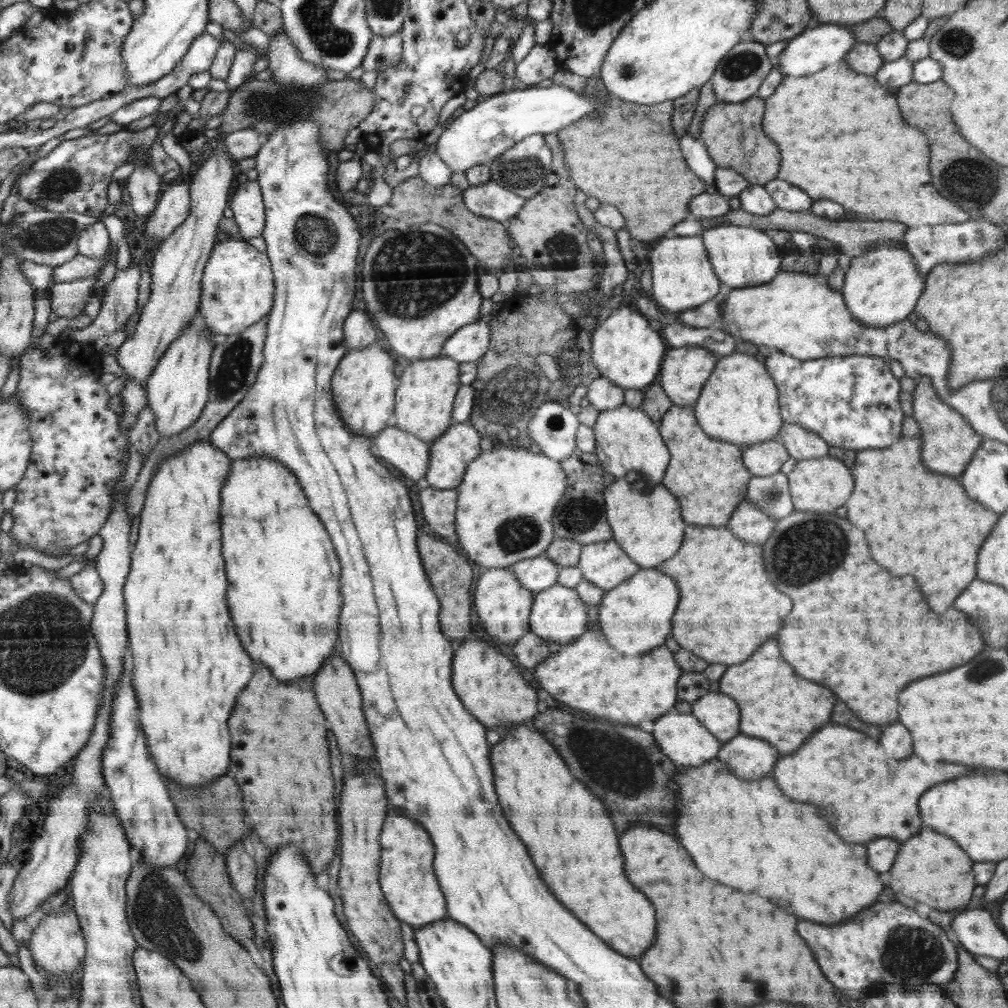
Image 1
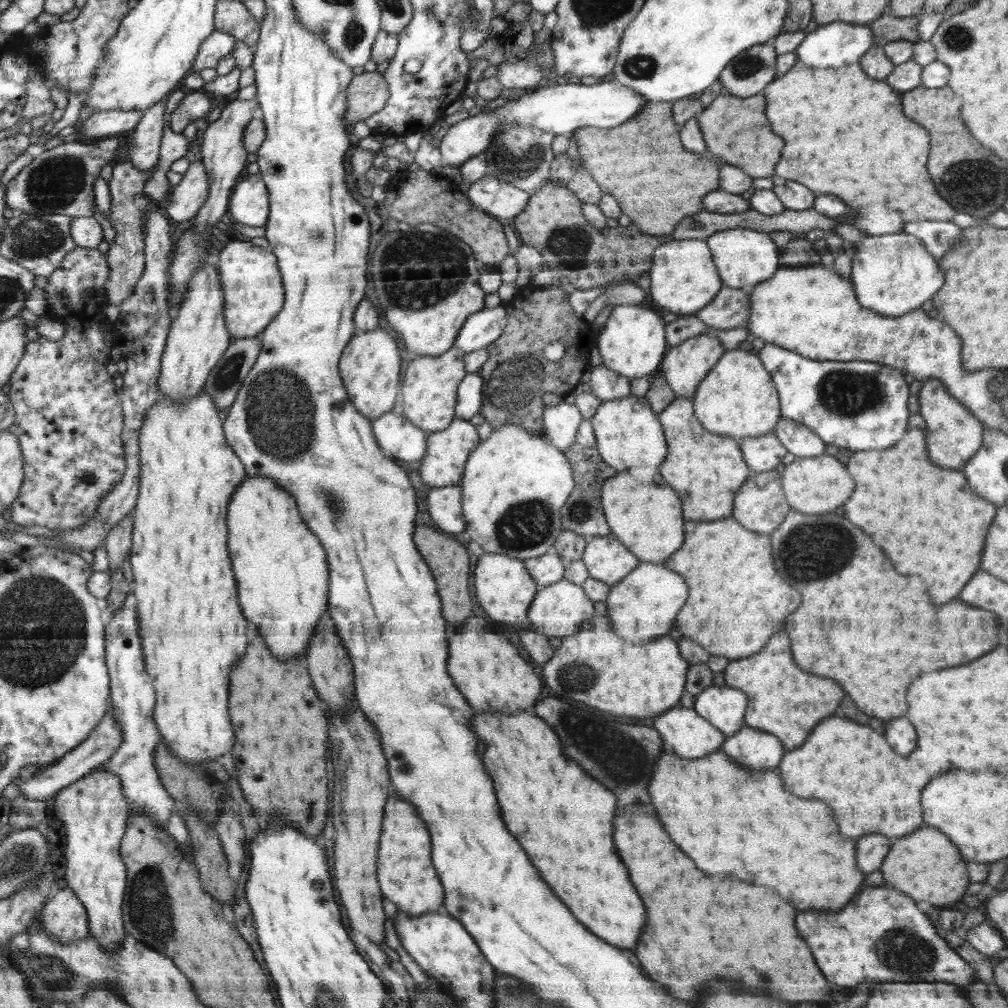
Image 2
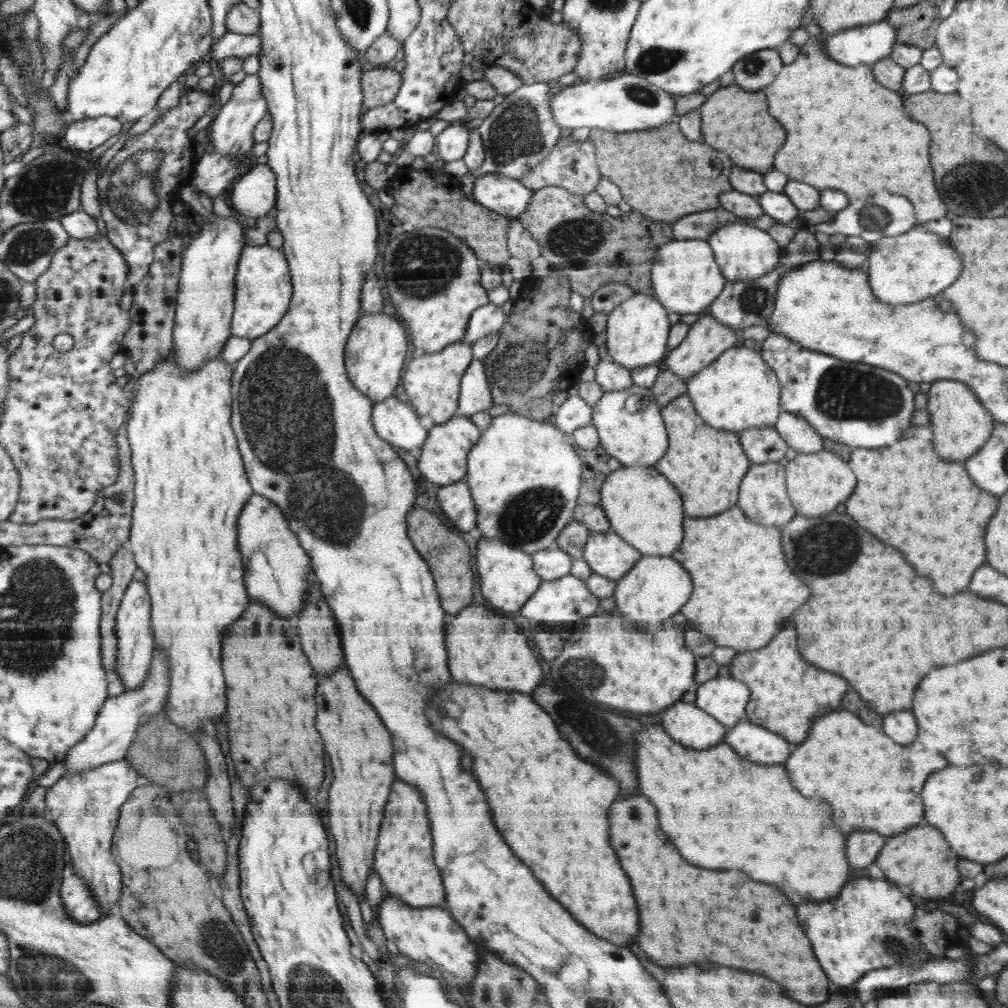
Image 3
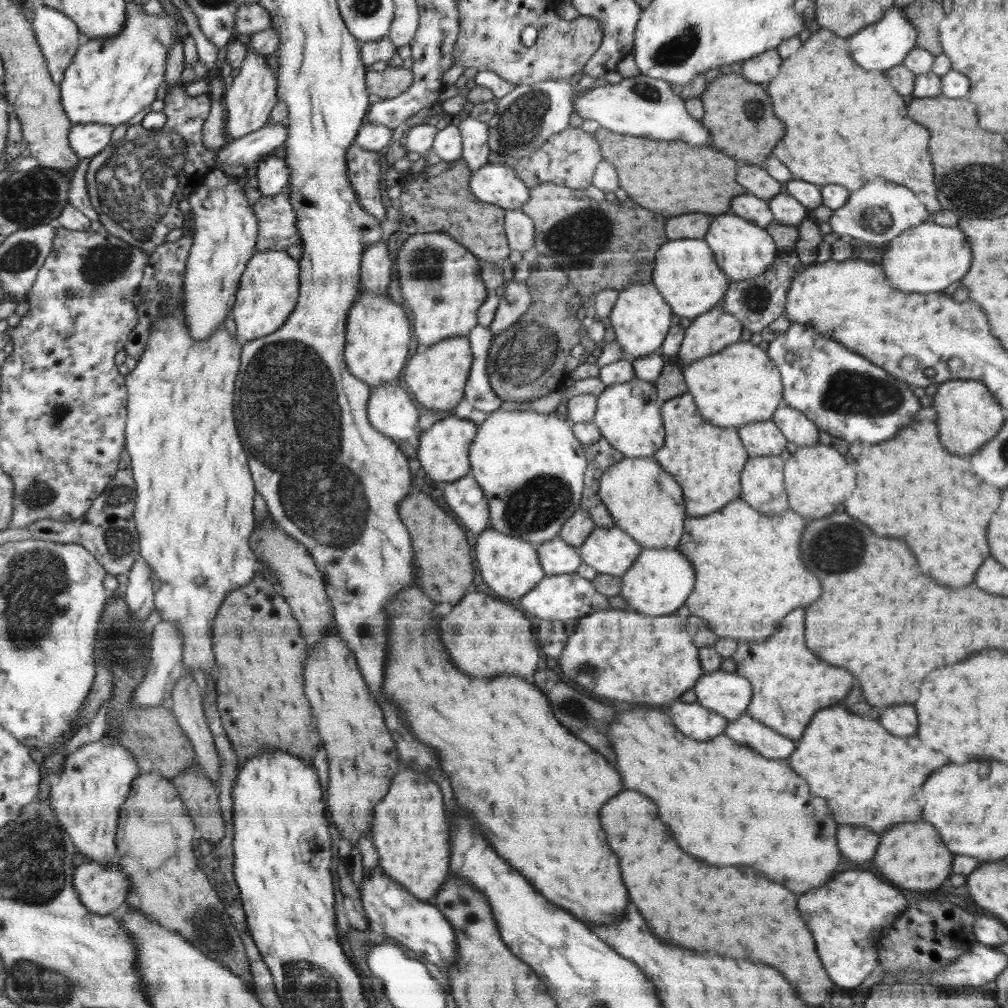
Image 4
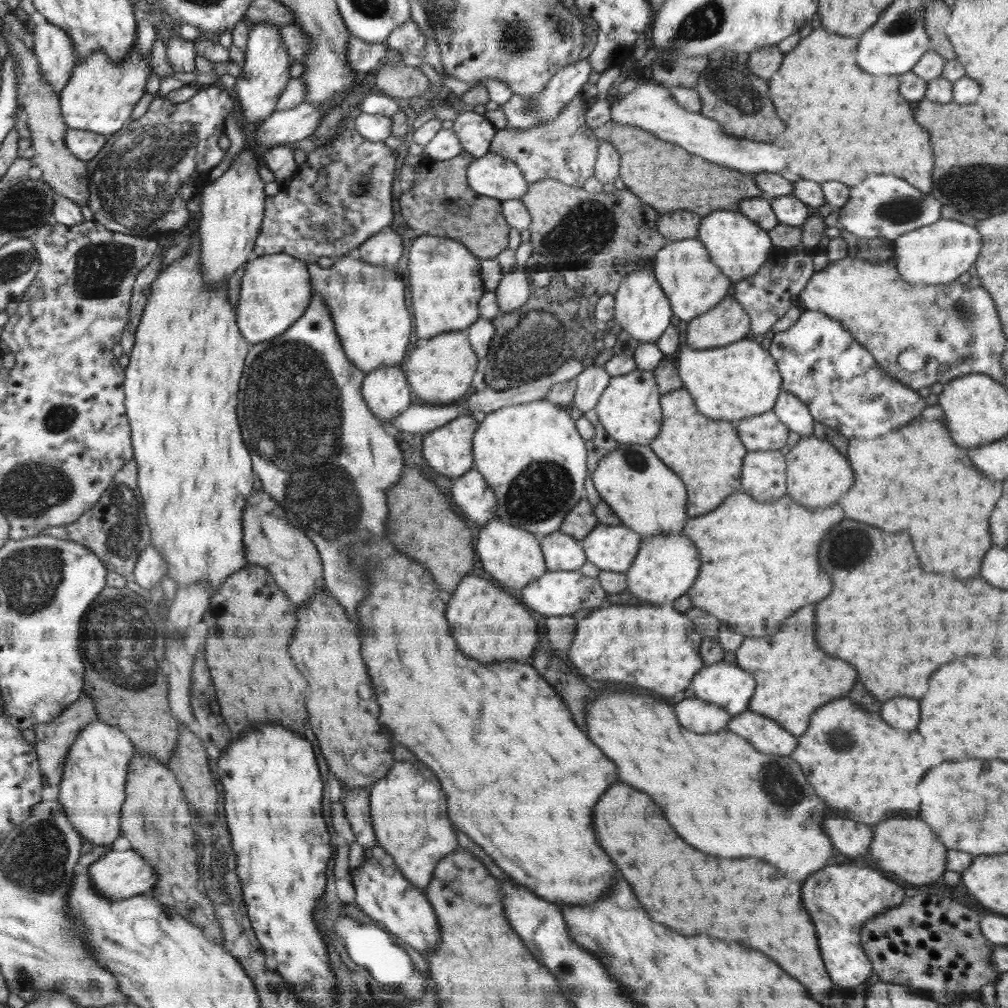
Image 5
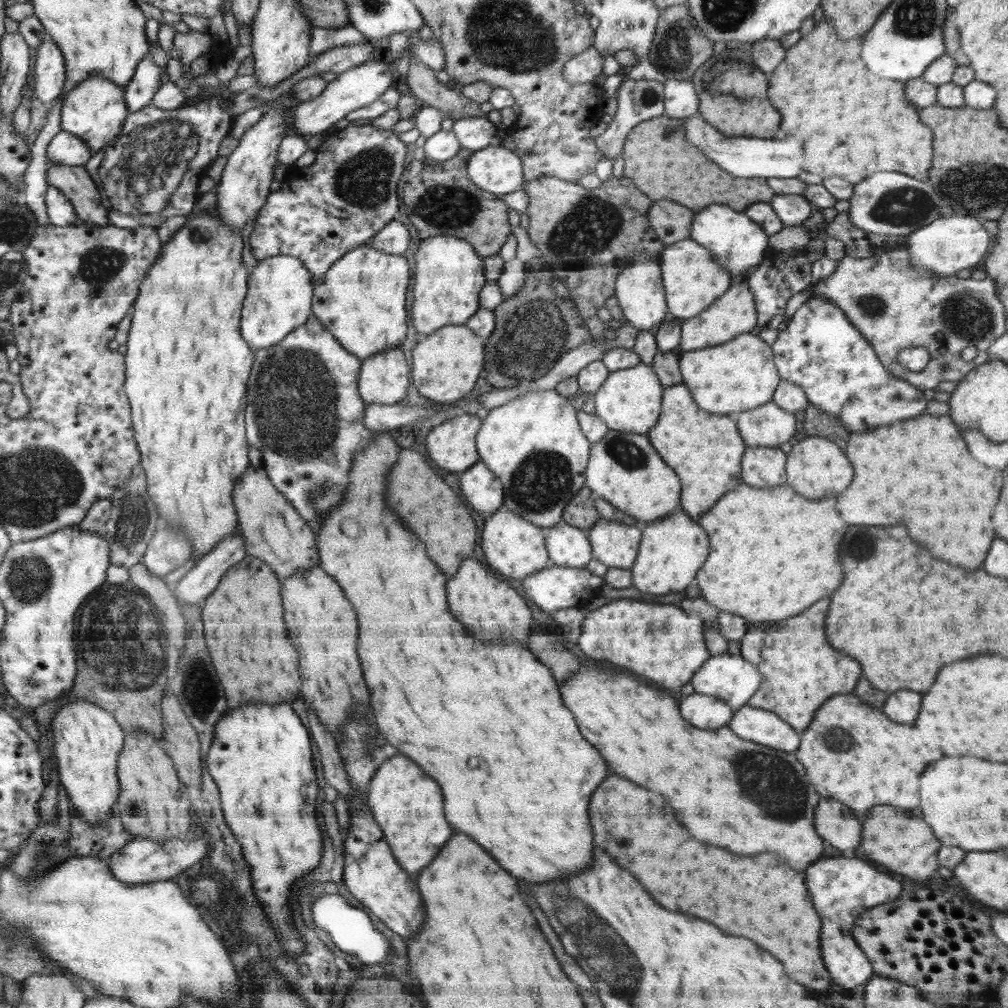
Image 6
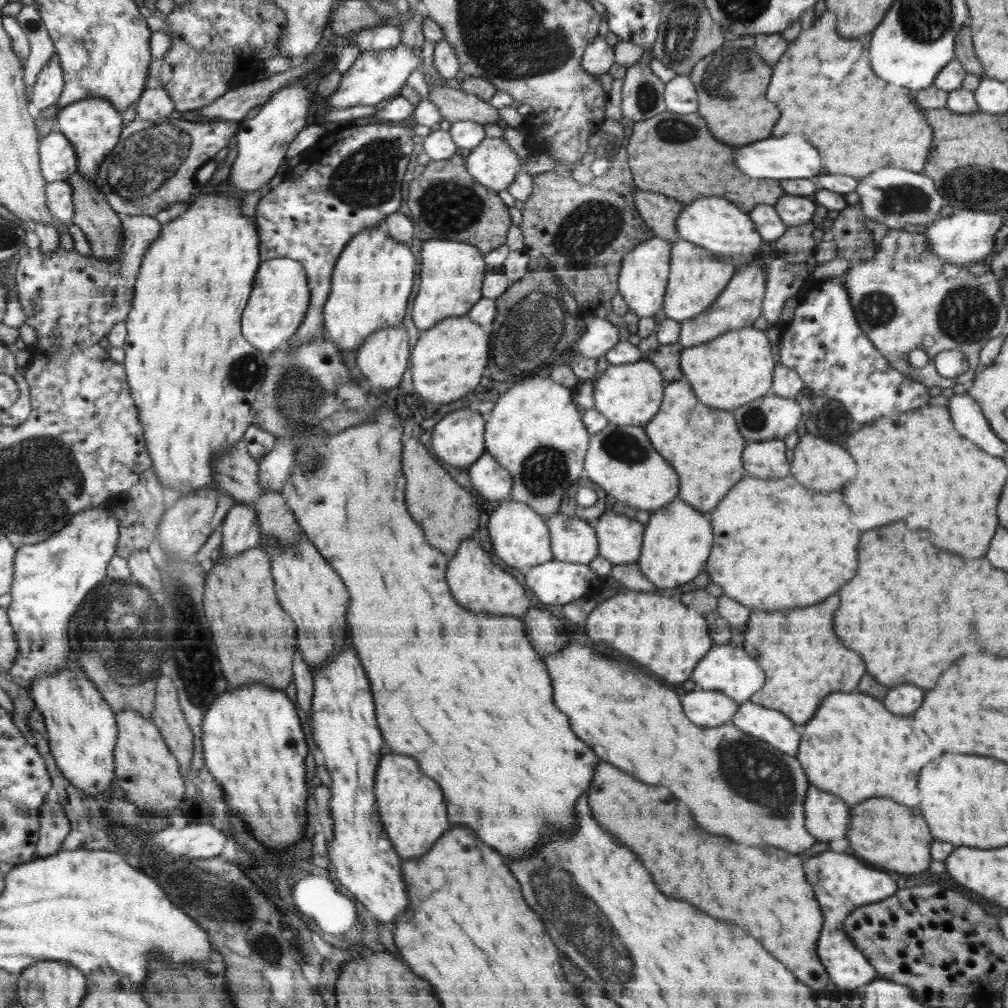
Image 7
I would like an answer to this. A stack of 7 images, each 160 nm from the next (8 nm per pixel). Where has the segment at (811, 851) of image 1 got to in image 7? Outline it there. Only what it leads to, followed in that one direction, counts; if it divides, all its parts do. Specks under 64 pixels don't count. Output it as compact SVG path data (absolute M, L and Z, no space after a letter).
M570 638L569 644L562 650L555 654L547 654L542 660L554 683L556 706L560 706L564 714L568 714L570 726L576 732L576 736L584 740L594 750L594 754L600 756L600 760L614 764L616 768L632 774L640 782L668 786L668 790L690 808L696 824L712 834L728 836L730 840L746 846L760 846L762 842L772 844L782 850L788 850L790 854L802 854L817 841L804 826L804 798L808 790L808 780L795 756L778 752L774 746L768 746L766 741L762 750L761 738L742 732L731 722L716 728L694 726L684 716L678 694L660 686L642 670L632 668L626 662L616 662L606 656L594 654L590 648L580 646L574 640L576 638Z

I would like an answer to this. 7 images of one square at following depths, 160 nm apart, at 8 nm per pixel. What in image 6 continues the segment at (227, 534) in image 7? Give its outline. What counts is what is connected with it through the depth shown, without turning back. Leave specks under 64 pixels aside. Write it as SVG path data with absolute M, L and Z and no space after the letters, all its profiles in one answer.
M240 529L220 541L210 553L205 554L178 582L173 595L182 604L198 604L214 592L224 573L246 556L246 545Z

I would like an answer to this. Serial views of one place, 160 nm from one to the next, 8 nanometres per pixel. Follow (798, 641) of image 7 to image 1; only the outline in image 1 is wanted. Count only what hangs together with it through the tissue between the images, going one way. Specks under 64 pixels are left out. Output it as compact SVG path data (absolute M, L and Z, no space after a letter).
M776 640L764 642L751 658L730 666L719 682L719 692L733 698L741 710L740 732L764 738L780 754L796 752L798 746L818 730L814 726L828 724L828 712L832 712L836 704L836 696L828 688L820 688L818 684L794 674L792 666L780 658Z

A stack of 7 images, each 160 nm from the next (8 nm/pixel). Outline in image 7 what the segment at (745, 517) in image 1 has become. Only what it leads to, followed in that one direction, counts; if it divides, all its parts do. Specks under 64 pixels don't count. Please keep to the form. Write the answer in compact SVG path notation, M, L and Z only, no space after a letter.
M783 439L748 442L743 450L743 469L764 480L784 478L790 470L786 451Z

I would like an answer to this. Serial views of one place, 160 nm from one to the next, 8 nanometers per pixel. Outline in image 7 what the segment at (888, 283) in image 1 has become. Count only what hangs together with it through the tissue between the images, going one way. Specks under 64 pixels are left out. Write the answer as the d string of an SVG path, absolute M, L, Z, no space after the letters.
M962 210L952 212L952 216L937 218L927 225L925 230L927 249L942 260L950 264L972 264L972 262L984 262L992 255L995 234L1004 224L1004 218L996 212L992 214L982 210Z

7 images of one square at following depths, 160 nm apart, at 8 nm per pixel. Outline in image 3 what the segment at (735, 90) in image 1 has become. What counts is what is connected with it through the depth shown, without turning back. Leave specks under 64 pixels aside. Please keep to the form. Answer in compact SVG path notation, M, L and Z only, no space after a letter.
M778 48L759 50L743 56L732 66L733 82L744 90L760 90L776 78L782 66Z

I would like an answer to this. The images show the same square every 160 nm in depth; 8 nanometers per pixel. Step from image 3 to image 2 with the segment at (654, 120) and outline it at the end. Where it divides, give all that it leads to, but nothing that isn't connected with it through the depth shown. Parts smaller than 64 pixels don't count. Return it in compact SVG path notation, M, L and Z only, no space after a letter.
M611 77L592 85L552 83L547 87L534 89L520 98L510 97L507 101L496 102L490 108L471 113L468 118L452 125L440 141L441 160L444 165L460 167L477 154L484 153L493 136L500 132L505 124L515 122L519 126L533 126L544 132L570 136L575 130L587 126L614 128L635 117L635 114L650 102Z

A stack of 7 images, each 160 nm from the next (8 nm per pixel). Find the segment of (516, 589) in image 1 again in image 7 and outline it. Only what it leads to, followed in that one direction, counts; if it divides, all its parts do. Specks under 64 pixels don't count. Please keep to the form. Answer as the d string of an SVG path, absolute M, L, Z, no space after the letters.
M504 500L490 514L490 522L488 522L486 530L488 530L488 534L482 534L482 536L486 536L485 539L493 549L494 556L500 558L506 566L521 570L528 568L529 570L554 558L546 522L527 503Z

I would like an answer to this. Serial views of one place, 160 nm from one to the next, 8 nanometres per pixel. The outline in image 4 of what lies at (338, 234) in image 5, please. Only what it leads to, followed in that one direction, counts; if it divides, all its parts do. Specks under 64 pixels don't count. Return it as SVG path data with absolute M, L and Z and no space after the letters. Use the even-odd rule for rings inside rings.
M356 142L351 144L351 148L347 150L347 175L351 182L351 186L355 190L355 194L359 198L359 204L374 216L380 222L386 216L386 209L382 205L382 195L380 195L380 158L376 156L378 151L364 150L362 146L358 146ZM290 186L281 194L260 198L254 207L259 216L258 252L287 251L292 245L303 245L302 235L295 226L299 214L292 207Z

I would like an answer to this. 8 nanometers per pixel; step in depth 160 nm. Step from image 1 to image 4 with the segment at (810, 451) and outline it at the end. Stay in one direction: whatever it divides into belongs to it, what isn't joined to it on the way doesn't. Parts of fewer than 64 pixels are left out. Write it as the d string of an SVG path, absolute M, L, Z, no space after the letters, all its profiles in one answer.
M781 404L771 419L788 442L794 442L798 447L819 443L819 428L800 410Z

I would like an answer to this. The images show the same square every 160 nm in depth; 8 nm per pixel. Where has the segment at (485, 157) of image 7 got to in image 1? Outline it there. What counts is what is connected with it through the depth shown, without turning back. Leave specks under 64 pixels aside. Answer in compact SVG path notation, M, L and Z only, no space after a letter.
M489 181L464 190L464 202L472 214L507 223L523 209L527 200L500 183Z

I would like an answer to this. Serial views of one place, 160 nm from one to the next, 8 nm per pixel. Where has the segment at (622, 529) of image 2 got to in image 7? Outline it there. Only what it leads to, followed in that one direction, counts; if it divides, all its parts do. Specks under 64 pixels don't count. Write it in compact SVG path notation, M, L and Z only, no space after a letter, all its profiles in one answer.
M608 422L608 426L600 430L598 434L591 435L583 467L584 475L600 485L600 488L605 490L607 499L612 502L621 502L632 508L653 513L677 498L678 474L661 454L656 452L643 426L624 426Z

